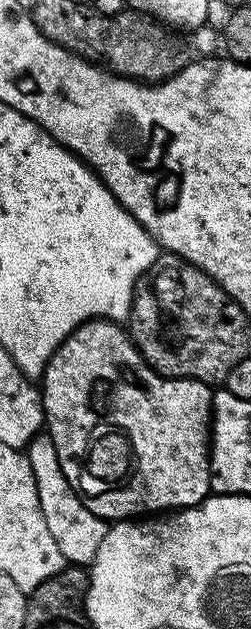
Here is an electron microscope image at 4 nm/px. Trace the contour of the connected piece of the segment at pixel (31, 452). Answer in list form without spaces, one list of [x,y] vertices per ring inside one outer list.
[[[47,435],[35,437],[26,446],[26,456],[38,489],[38,503],[42,507],[46,527],[50,527],[50,535],[54,535],[54,543],[58,543],[58,551],[62,551],[65,562],[73,566],[91,566],[92,560],[96,558],[98,547],[102,547],[102,539],[106,539],[110,528],[109,522],[90,512],[84,506],[80,494],[70,487],[66,475],[62,475],[54,445]]]

